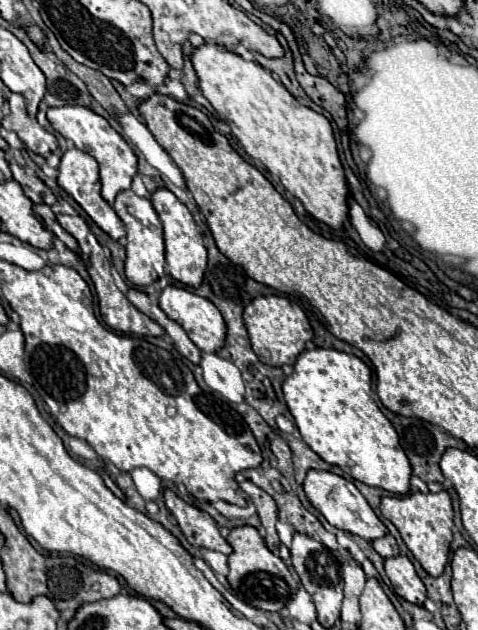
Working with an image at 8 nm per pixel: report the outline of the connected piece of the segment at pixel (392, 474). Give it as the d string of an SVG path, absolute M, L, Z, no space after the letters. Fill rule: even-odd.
M314 348L314 350L304 350L296 364L294 372L284 380L282 384L284 400L294 416L294 422L300 430L302 440L328 464L340 466L346 474L350 474L354 480L360 480L368 486L384 488L392 494L406 494L410 490L410 462L400 448L398 434L390 420L380 412L376 400L374 400L374 390L372 390L372 372L370 368L356 358L354 354L346 354L334 348Z

